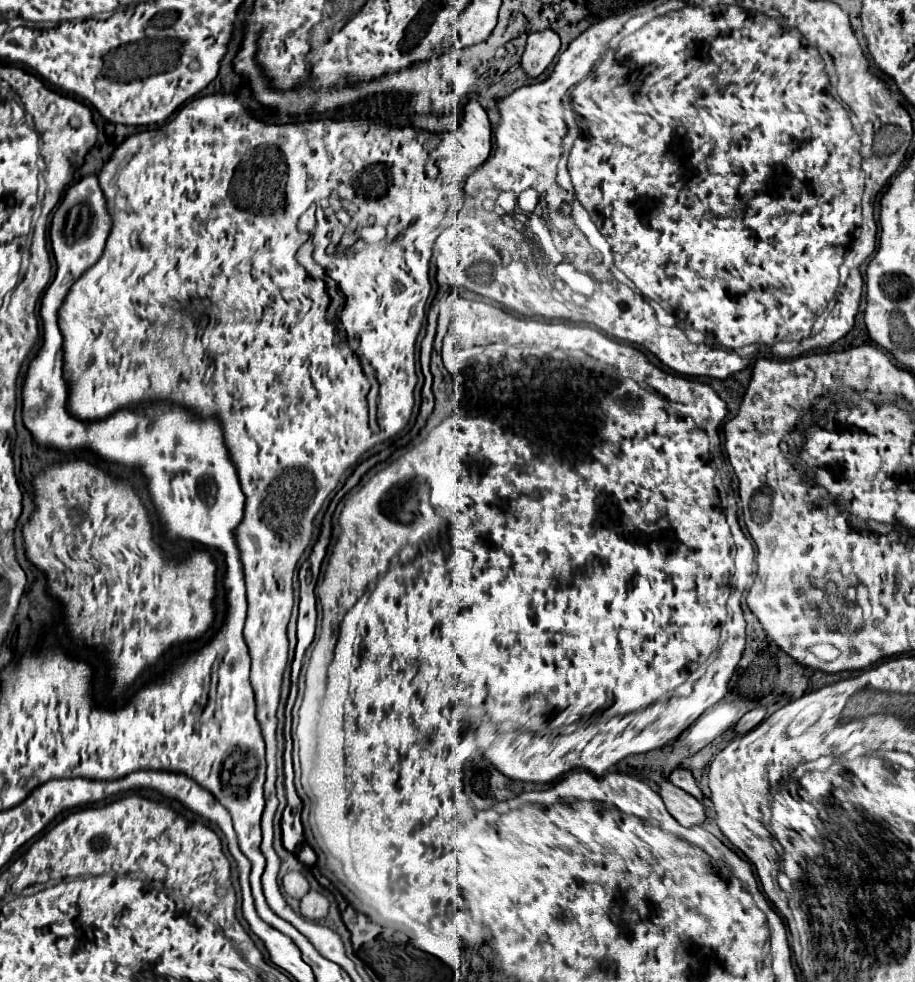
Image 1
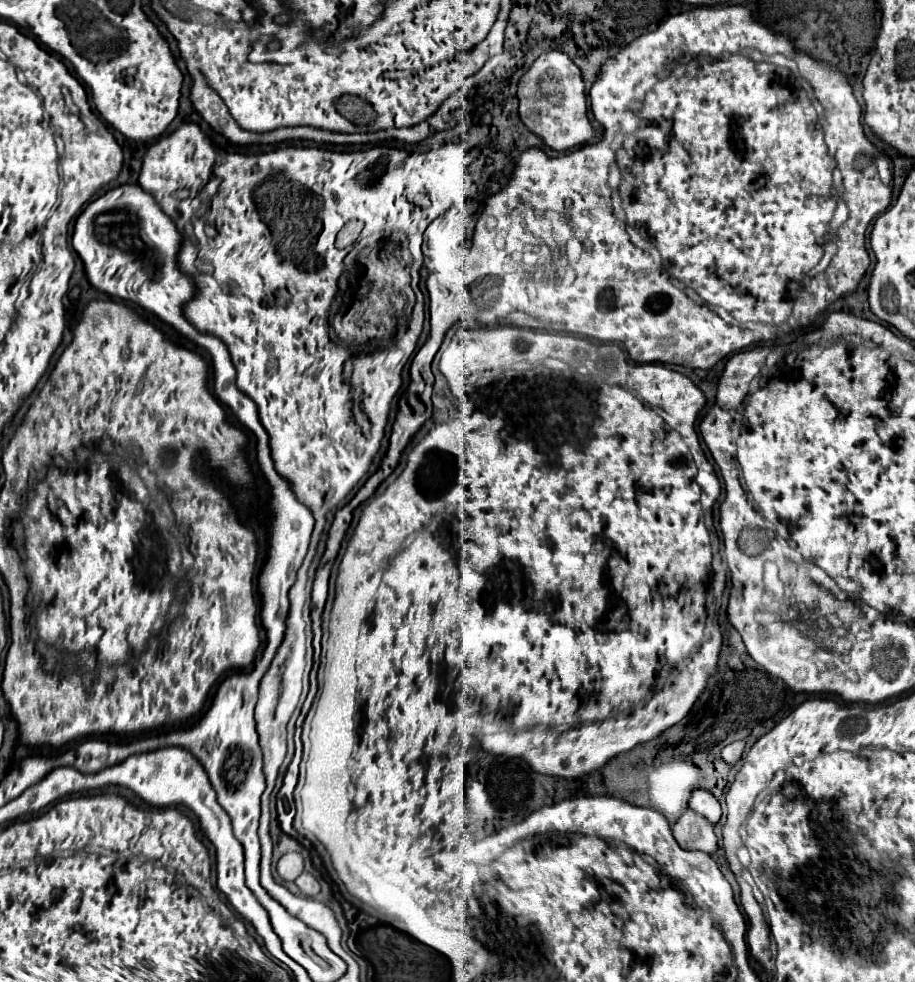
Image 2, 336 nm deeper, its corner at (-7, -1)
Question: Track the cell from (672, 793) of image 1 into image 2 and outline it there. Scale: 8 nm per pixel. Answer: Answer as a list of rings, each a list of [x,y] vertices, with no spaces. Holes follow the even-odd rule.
[[[686,809],[686,813],[676,821],[672,833],[678,845],[686,851],[704,851],[712,855],[718,849],[718,837],[714,833],[714,827],[690,809]]]

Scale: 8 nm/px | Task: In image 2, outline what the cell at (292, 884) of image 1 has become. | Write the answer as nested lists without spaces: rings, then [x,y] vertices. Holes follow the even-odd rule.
[[[290,851],[290,853],[284,853],[278,861],[278,875],[284,879],[284,881],[294,881],[302,871],[304,871],[304,859],[300,853],[296,851]]]

